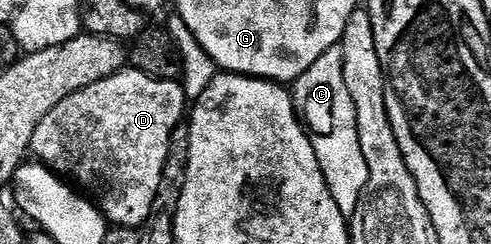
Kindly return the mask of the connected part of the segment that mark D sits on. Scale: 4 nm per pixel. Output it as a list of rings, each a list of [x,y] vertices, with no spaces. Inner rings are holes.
[[[126,66],[111,78],[103,78],[103,82],[95,82],[95,86],[87,86],[63,98],[63,102],[35,126],[31,152],[50,172],[66,181],[74,180],[78,189],[92,197],[110,225],[138,228],[146,224],[155,211],[171,134],[182,123],[184,112],[186,115],[187,97],[177,80],[156,80],[138,68]]]

